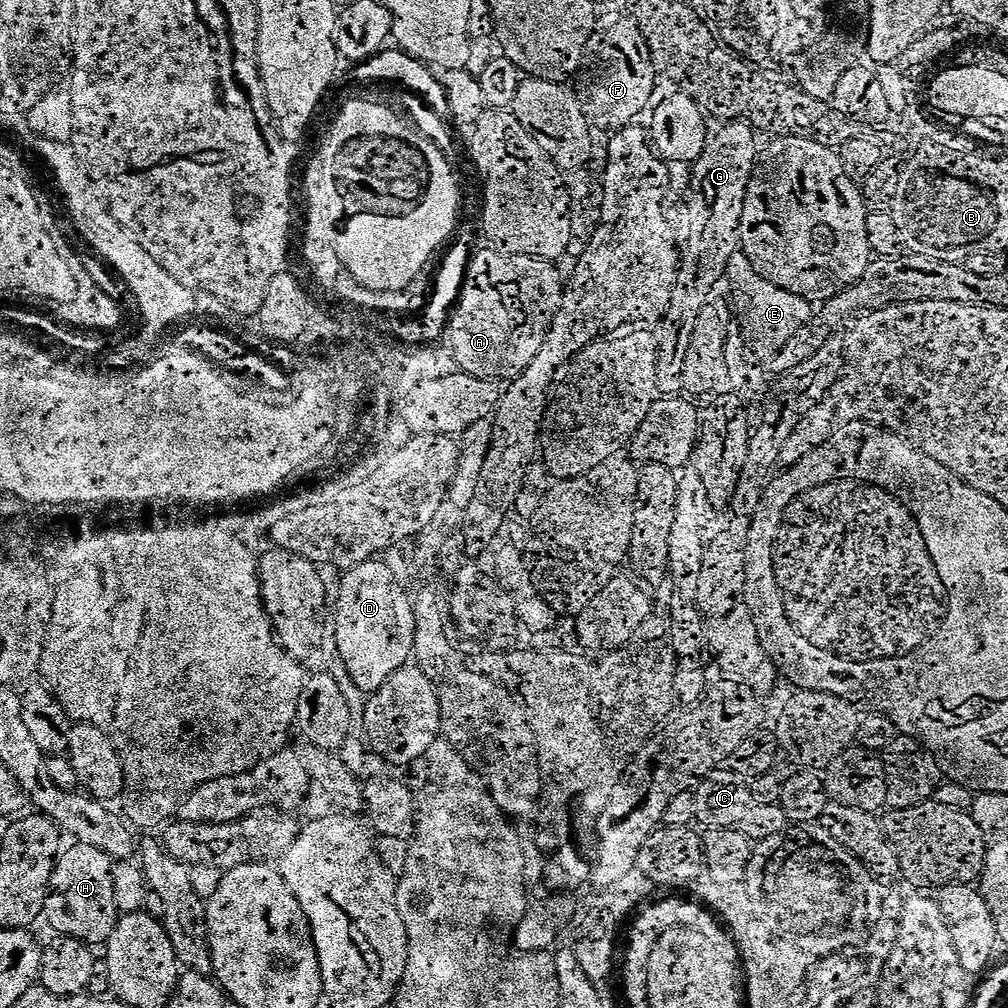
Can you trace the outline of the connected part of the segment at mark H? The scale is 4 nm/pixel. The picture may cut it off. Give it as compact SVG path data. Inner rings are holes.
M79 842L56 861L53 872L46 920L52 923L53 933L97 946L115 937L122 913L115 902L114 860L109 853Z

